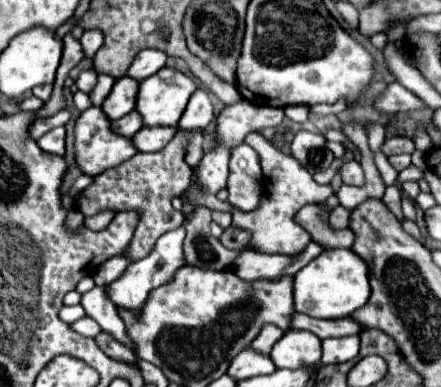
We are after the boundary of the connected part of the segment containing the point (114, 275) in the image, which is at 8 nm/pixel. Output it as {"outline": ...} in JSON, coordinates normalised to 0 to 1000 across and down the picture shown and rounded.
{"outline":[[[277,656],[249,667],[245,677],[229,682],[227,693],[220,693],[213,705],[211,721],[215,734],[222,739],[243,739],[252,729],[268,724],[295,682],[299,682],[299,672],[286,667],[286,661],[277,661]]]}

